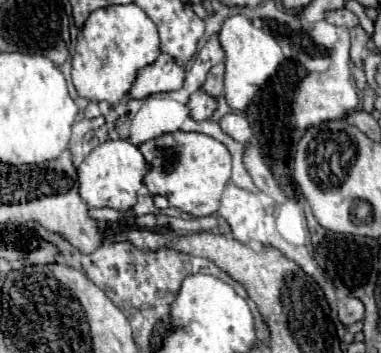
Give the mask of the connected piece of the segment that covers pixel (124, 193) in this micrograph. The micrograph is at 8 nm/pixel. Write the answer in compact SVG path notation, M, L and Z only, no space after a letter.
M128 139L104 141L78 167L80 197L90 207L112 207L112 209L128 211L136 205L138 191L144 185L144 177L148 171L150 171L150 163L144 159L138 145L130 143Z

